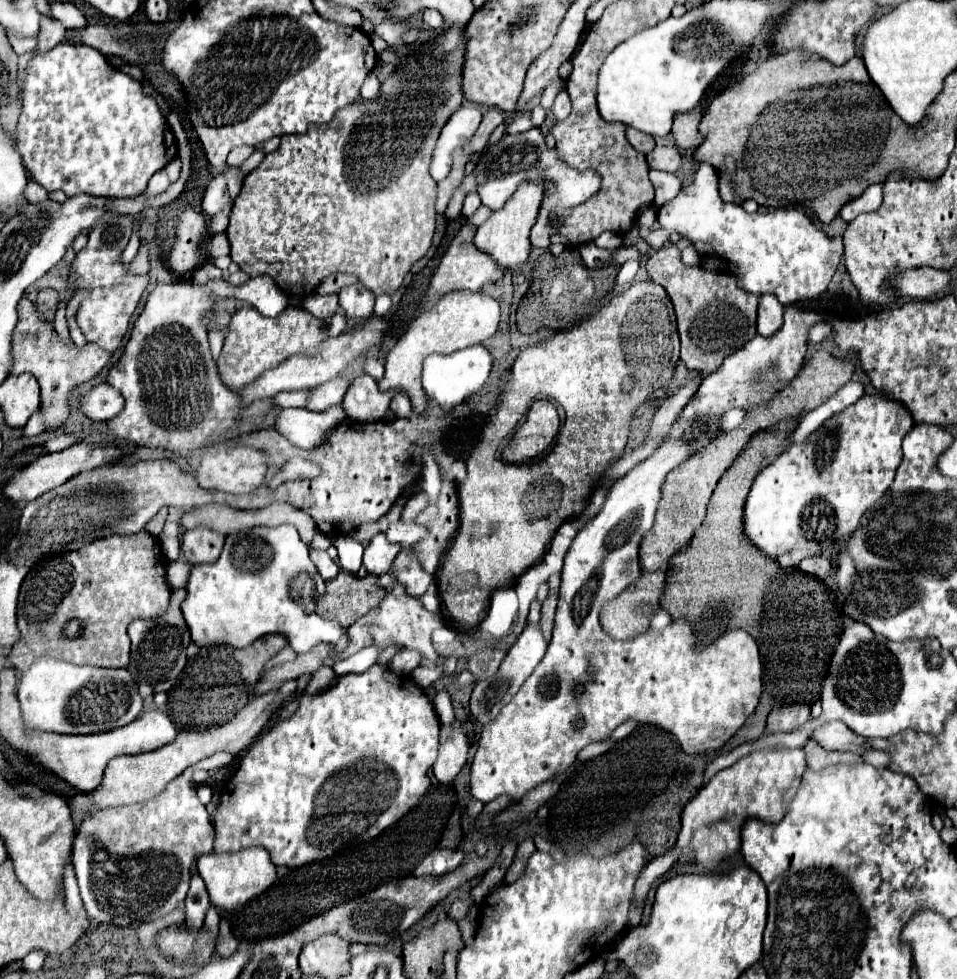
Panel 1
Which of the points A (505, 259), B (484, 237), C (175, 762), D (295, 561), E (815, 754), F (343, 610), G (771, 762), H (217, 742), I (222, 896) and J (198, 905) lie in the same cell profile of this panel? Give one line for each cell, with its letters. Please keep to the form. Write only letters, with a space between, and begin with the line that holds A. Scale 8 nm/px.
A B
C H
D
E
F
G
I
J

